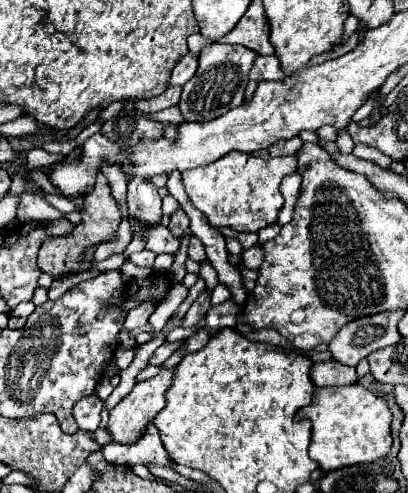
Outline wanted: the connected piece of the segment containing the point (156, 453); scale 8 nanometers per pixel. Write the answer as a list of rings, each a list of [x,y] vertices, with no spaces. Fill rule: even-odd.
[[[150,422],[144,436],[136,444],[110,442],[102,446],[102,454],[112,464],[126,464],[126,466],[154,464],[162,468],[174,468],[176,466],[174,460],[170,460],[170,454],[166,452],[166,448],[162,448],[160,442],[162,440],[158,436],[158,428],[154,428],[154,424]]]

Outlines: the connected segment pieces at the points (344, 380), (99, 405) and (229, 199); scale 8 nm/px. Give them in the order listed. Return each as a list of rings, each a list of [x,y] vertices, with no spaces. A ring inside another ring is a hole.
[[[336,360],[314,364],[314,368],[310,372],[310,378],[320,388],[322,386],[348,386],[348,384],[356,384],[358,382],[356,368],[338,364]]]
[[[96,394],[78,400],[74,406],[74,418],[78,422],[78,428],[86,432],[94,432],[100,424],[102,408],[104,408],[104,402]]]
[[[228,152],[222,160],[204,168],[186,170],[182,174],[186,194],[192,204],[202,210],[214,228],[232,226],[238,232],[258,232],[260,228],[276,222],[278,210],[284,204],[280,194],[280,182],[284,176],[296,172],[294,156],[280,158],[256,158],[246,152]]]

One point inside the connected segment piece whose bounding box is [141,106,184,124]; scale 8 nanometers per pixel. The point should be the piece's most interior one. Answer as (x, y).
(173, 114)

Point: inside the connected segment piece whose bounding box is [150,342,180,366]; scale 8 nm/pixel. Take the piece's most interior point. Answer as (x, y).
(166, 349)

